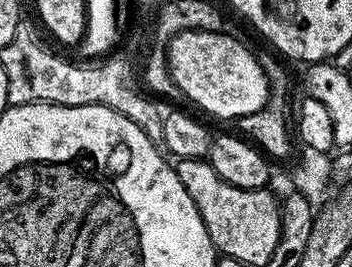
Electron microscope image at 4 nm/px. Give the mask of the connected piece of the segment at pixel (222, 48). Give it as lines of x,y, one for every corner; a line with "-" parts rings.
179,29
165,51
170,75
179,91
183,90
196,105
218,118
237,120
264,108
270,99
268,70
238,38
214,30

